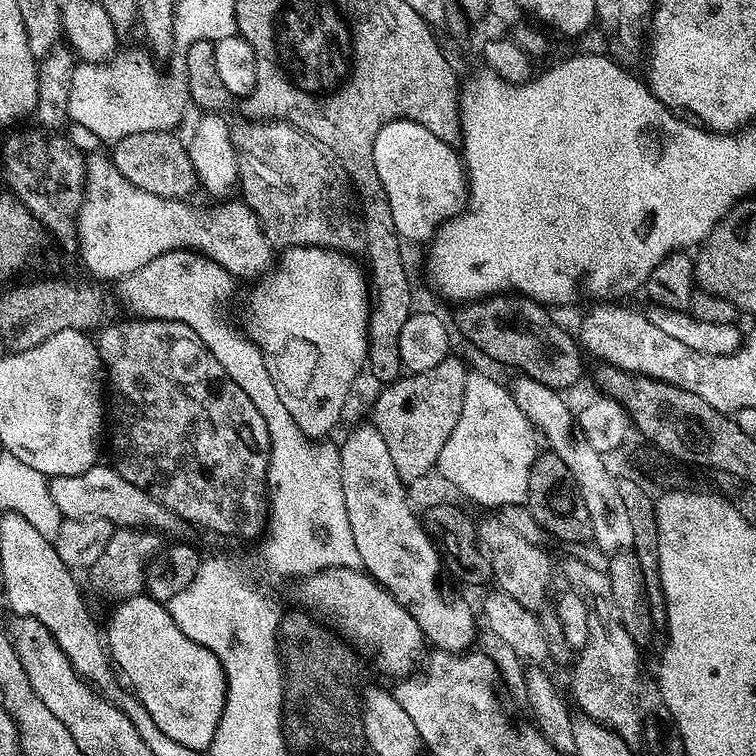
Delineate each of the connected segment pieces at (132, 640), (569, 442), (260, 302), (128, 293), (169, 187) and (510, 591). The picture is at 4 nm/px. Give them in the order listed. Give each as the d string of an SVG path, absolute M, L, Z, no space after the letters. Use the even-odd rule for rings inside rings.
M147 594L129 596L115 607L108 628L106 624L106 647L119 675L140 704L146 706L162 734L190 750L207 753L228 693L228 682L218 658L186 638L174 618L170 618L167 607Z
M523 374L515 377L517 380L510 384L510 391L518 410L526 414L533 428L541 437L548 439L547 447L566 462L578 490L582 494L582 502L586 502L586 514L590 514L590 533L595 547L607 554L619 554L631 549L635 542L633 523L630 522L629 511L618 494L618 479L612 476L610 469L604 465L605 457L596 452L589 444L581 442L574 435L574 412L568 409L561 393L554 388L542 386L542 382L534 382ZM572 432L573 436L572 437Z
M286 248L279 253L274 267L259 282L251 286L252 293L248 296L248 317L242 325L243 331L249 340L258 346L262 358L266 362L266 370L270 370L270 378L274 378L274 390L278 390L278 398L282 398L282 406L290 410L290 414L298 430L309 438L324 438L329 435L328 431L340 420L344 412L344 403L348 400L348 391L356 380L360 368L365 367L368 358L368 318L370 315L370 280L365 269L355 264L351 255L334 252L331 248Z
M174 250L151 259L146 266L126 279L117 283L118 296L121 302L135 317L146 320L180 321L190 326L196 334L204 332L204 328L212 328L212 324L220 324L220 328L233 328L231 319L225 314L226 301L234 292L234 278L218 263L202 253L190 250Z
M143 132L130 134L117 142L111 149L112 165L134 186L150 194L160 195L162 198L184 200L191 197L192 191L197 191L198 181L196 171L190 162L190 154L185 141L179 140L172 132Z
M499 518L483 520L477 525L478 545L486 553L492 580L499 591L514 598L526 610L539 613L549 602L548 587L552 584L552 564L541 545L530 543L506 527Z

